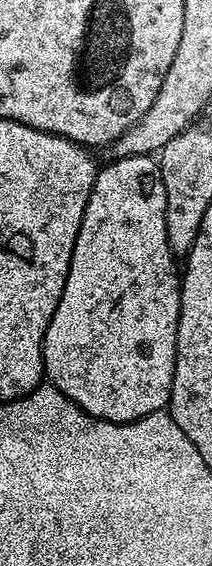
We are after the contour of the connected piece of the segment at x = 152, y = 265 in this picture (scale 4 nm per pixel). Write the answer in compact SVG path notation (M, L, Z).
M122 156L110 159L108 162L110 164L106 168L104 165L98 171L91 190L91 198L87 198L87 210L83 214L83 222L75 238L75 250L71 254L67 282L63 286L59 306L55 306L55 314L51 314L51 322L47 326L41 353L48 383L58 388L71 402L78 404L88 416L110 420L116 424L130 424L133 420L143 418L147 414L160 412L168 405L177 357L177 331L181 313L181 276L178 261L167 242L167 218L165 217L167 190L163 186L158 161L153 156Z

